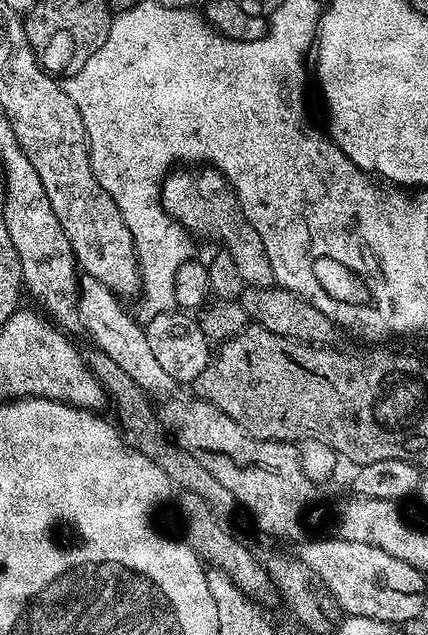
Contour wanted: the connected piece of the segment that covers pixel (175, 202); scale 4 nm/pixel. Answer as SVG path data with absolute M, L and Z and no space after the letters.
M183 166L172 171L163 181L161 199L167 215L185 230L190 229L192 220L205 235L212 236L215 240L223 240L222 247L233 258L246 287L269 288L275 284L273 268L269 266L269 256L265 254L261 234L253 230L231 184L216 168Z

